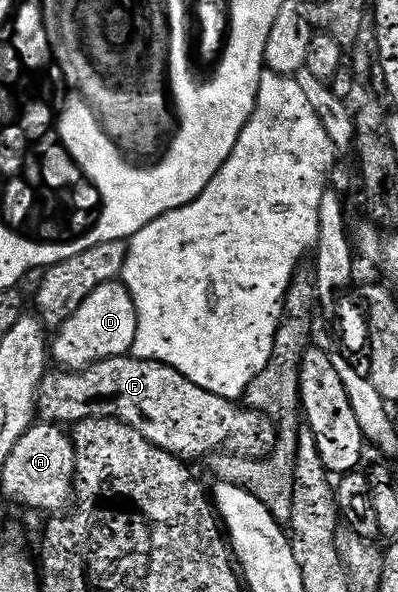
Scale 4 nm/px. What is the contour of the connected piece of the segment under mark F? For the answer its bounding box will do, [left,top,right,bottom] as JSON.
[37,354,278,461]

